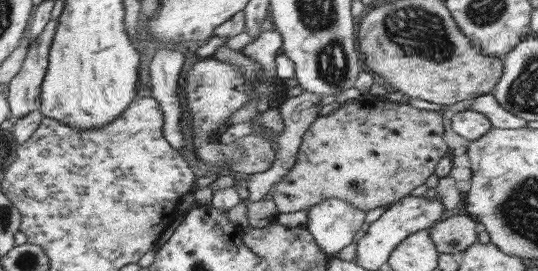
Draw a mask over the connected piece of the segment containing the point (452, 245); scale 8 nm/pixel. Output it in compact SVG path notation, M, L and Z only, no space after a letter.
M468 214L454 215L442 219L430 229L430 236L438 252L454 254L468 250L478 243L478 224Z

